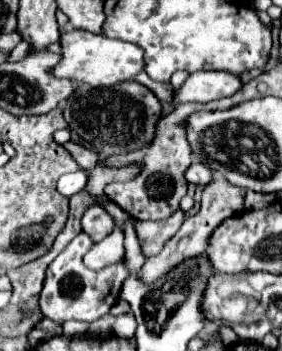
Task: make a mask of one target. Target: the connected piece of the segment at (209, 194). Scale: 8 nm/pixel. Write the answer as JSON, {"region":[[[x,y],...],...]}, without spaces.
{"region":[[[213,171],[213,181],[205,187],[203,191],[203,199],[201,199],[201,209],[195,217],[187,217],[183,227],[177,231],[177,235],[173,239],[169,239],[165,243],[165,247],[161,249],[159,255],[155,257],[147,257],[143,267],[139,269],[137,277],[151,285],[155,281],[159,281],[161,277],[165,277],[169,271],[173,271],[179,263],[187,261],[187,259],[193,259],[197,255],[203,255],[205,253],[205,239],[209,239],[209,231],[213,231],[213,227],[217,227],[217,223],[221,223],[223,219],[227,219],[229,215],[235,215],[237,211],[245,211],[245,197],[241,195],[241,189],[233,187],[227,183],[227,179],[219,173]]]}

